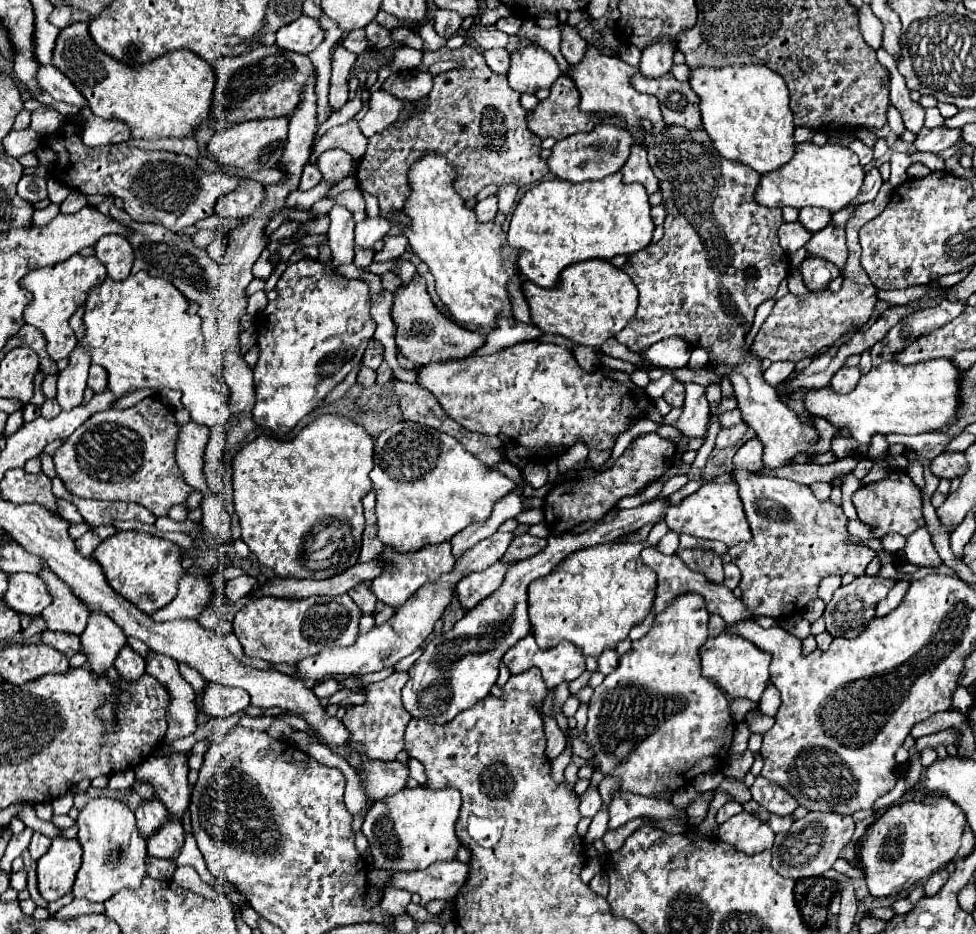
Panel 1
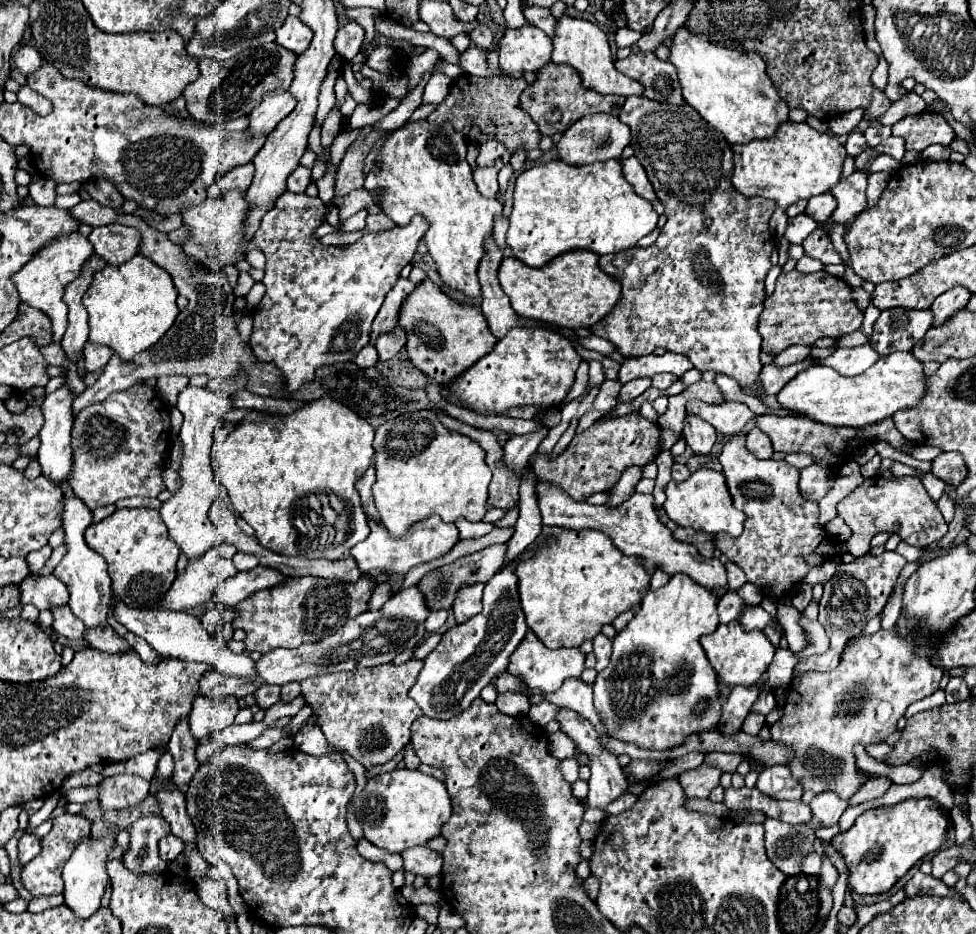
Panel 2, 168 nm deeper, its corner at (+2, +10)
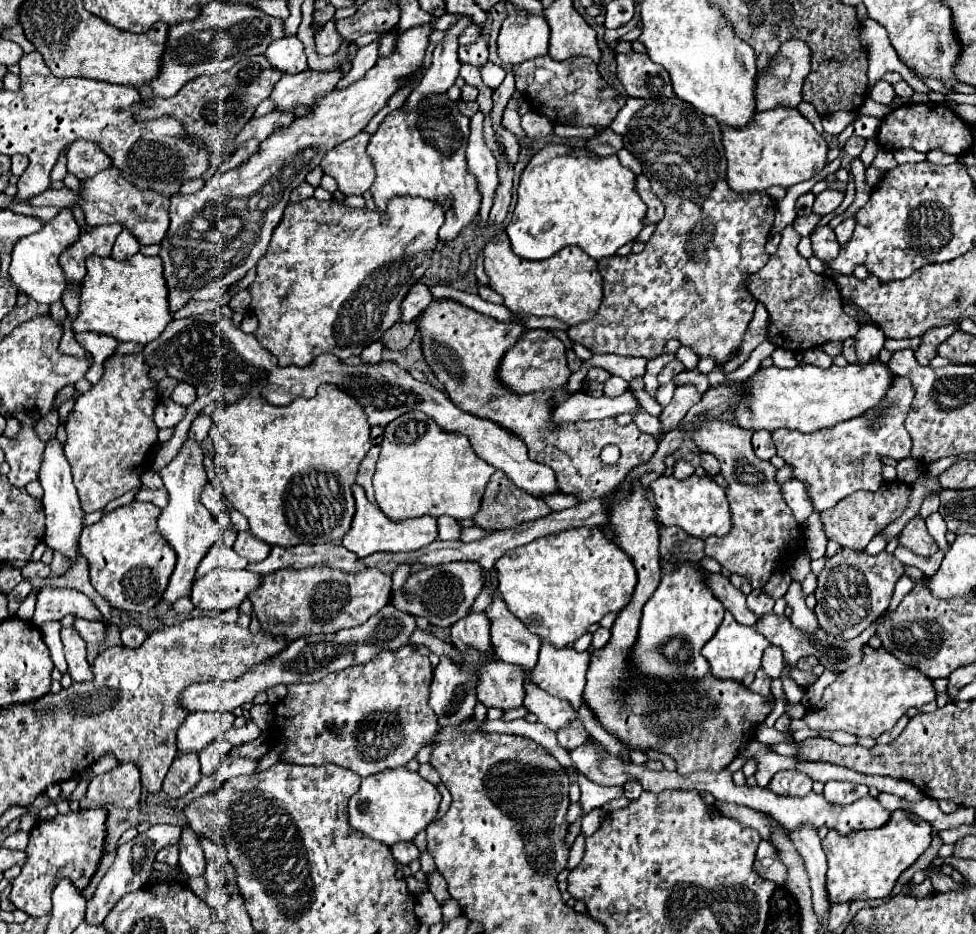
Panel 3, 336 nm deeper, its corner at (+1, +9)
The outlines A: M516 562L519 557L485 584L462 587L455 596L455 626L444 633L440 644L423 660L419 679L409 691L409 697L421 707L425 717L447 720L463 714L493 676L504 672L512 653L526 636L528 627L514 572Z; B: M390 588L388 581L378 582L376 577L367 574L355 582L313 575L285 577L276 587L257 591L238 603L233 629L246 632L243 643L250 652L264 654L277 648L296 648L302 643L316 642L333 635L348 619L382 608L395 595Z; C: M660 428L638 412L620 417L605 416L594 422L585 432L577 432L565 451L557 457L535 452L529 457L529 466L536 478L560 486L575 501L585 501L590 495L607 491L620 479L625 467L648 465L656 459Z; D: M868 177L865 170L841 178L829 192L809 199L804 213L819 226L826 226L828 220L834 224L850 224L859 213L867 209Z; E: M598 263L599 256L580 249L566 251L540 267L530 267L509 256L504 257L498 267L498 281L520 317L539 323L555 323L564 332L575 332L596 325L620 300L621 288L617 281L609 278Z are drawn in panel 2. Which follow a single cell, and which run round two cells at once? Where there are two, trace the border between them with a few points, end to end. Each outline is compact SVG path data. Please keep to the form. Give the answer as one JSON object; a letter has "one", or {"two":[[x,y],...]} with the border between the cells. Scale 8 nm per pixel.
{"A":{"two":[[485,584],[482,589],[482,609],[480,612],[465,622],[455,624]]},"B":{"two":[[378,582],[374,586],[369,599],[369,609]]},"C":"one","D":{"two":[[828,192],[836,202],[836,206],[831,212],[831,219]]},"E":"one"}

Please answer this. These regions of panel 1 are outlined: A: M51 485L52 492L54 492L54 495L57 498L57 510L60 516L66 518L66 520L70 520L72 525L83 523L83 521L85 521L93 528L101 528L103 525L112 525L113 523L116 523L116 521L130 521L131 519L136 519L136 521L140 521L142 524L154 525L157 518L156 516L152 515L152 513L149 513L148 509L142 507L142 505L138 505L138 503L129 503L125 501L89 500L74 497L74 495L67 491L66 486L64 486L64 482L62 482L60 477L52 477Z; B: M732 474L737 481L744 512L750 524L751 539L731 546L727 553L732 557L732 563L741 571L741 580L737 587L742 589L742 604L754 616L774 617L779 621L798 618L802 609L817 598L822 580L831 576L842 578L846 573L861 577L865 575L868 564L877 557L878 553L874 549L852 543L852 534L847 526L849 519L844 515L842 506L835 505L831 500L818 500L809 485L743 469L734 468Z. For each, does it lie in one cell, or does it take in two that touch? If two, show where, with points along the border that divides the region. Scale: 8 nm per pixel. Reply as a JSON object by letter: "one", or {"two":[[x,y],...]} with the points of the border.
{"A":{"two":[[57,498],[60,496],[69,500],[84,520]]},"B":"one"}

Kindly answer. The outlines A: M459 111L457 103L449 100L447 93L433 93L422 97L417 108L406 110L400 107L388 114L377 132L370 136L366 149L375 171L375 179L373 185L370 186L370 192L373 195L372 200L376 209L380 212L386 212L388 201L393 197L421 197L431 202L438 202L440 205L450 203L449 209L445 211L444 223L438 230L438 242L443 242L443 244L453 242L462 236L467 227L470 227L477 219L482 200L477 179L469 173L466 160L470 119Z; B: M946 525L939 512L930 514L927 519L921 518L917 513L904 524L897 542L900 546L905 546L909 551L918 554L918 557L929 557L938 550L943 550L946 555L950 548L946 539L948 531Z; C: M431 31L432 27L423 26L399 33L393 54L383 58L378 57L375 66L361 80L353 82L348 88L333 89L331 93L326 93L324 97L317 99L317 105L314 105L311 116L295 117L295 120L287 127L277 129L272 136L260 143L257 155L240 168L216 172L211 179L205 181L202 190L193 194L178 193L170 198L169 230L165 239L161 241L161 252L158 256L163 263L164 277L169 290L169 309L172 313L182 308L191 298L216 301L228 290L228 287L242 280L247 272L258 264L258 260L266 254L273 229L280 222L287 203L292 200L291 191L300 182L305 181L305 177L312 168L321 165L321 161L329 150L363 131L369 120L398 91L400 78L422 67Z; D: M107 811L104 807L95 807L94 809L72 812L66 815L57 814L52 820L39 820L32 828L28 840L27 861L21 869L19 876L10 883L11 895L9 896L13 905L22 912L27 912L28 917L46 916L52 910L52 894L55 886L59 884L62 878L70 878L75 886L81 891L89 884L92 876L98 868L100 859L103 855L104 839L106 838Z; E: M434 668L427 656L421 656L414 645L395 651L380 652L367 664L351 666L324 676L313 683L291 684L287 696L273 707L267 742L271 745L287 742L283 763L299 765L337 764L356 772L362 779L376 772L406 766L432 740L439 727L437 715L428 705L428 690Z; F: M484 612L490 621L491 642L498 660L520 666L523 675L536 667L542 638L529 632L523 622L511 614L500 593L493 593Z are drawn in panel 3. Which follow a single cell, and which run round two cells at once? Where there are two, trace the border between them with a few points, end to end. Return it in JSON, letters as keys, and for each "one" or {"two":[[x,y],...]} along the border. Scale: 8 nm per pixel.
{"A":"one","B":{"two":[[925,519],[926,529],[936,542],[938,549]]},"C":"one","D":"one","E":"one","F":"one"}

